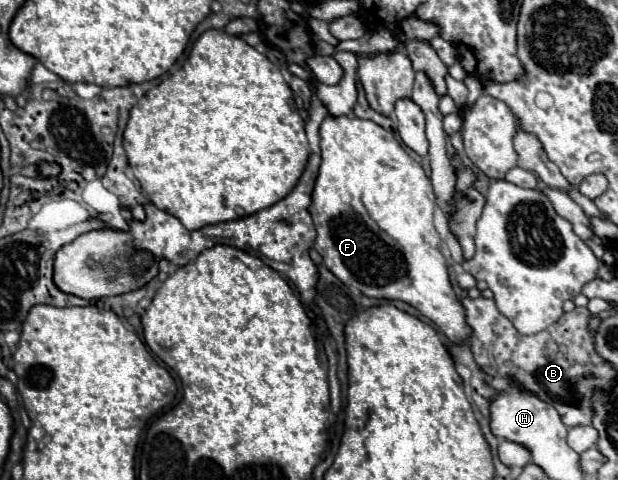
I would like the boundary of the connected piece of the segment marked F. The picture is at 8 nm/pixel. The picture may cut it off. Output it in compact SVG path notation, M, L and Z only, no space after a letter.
M328 115L320 125L320 149L322 163L314 183L310 215L318 233L314 249L322 255L324 265L344 285L356 287L368 297L410 303L424 317L434 321L452 343L464 343L470 335L470 327L464 321L464 307L456 299L448 279L446 259L440 251L440 237L432 223L436 195L420 163L400 147L392 133L374 121L364 121L354 115Z

